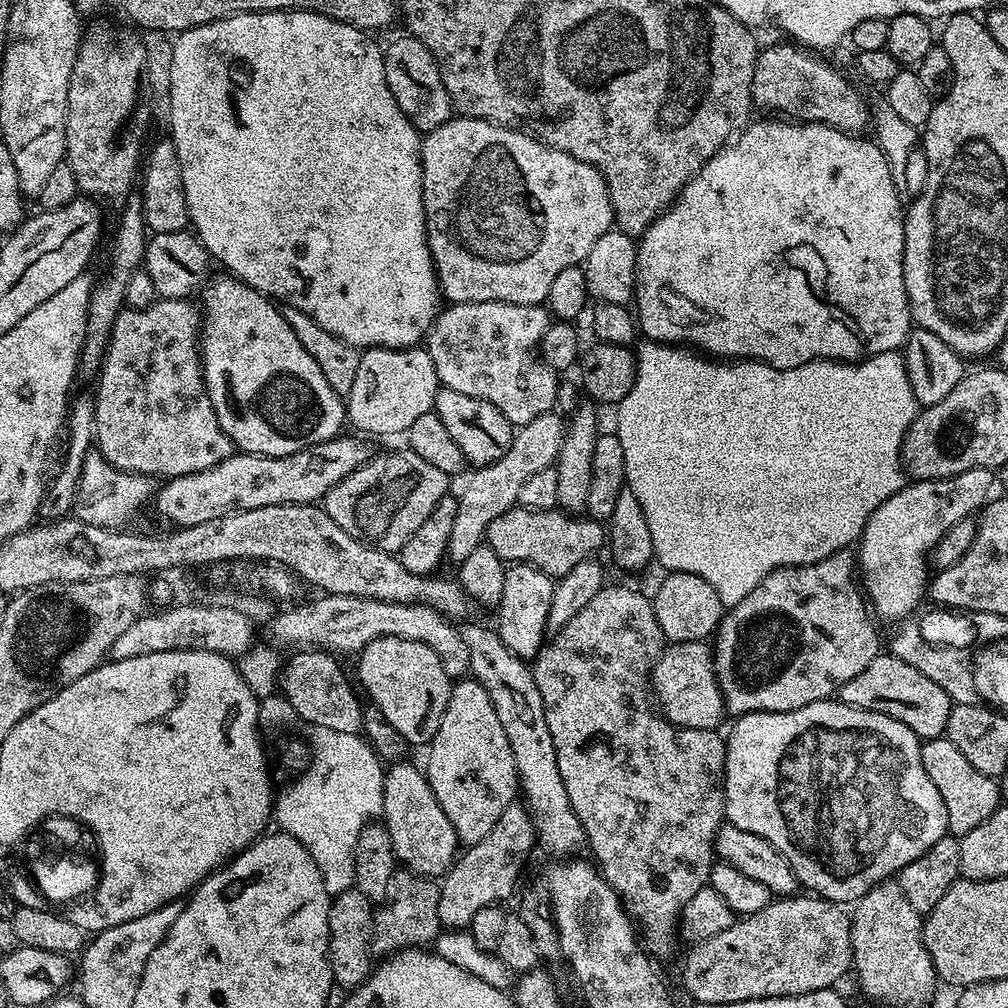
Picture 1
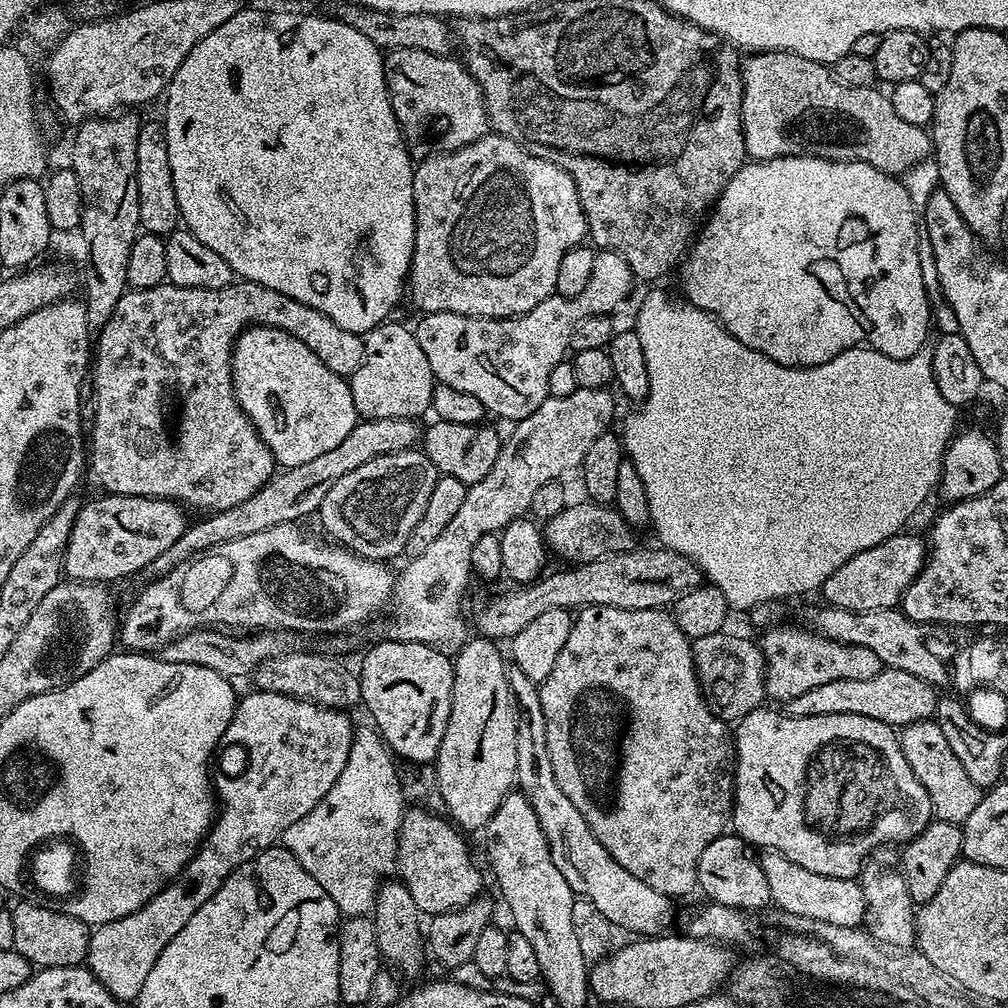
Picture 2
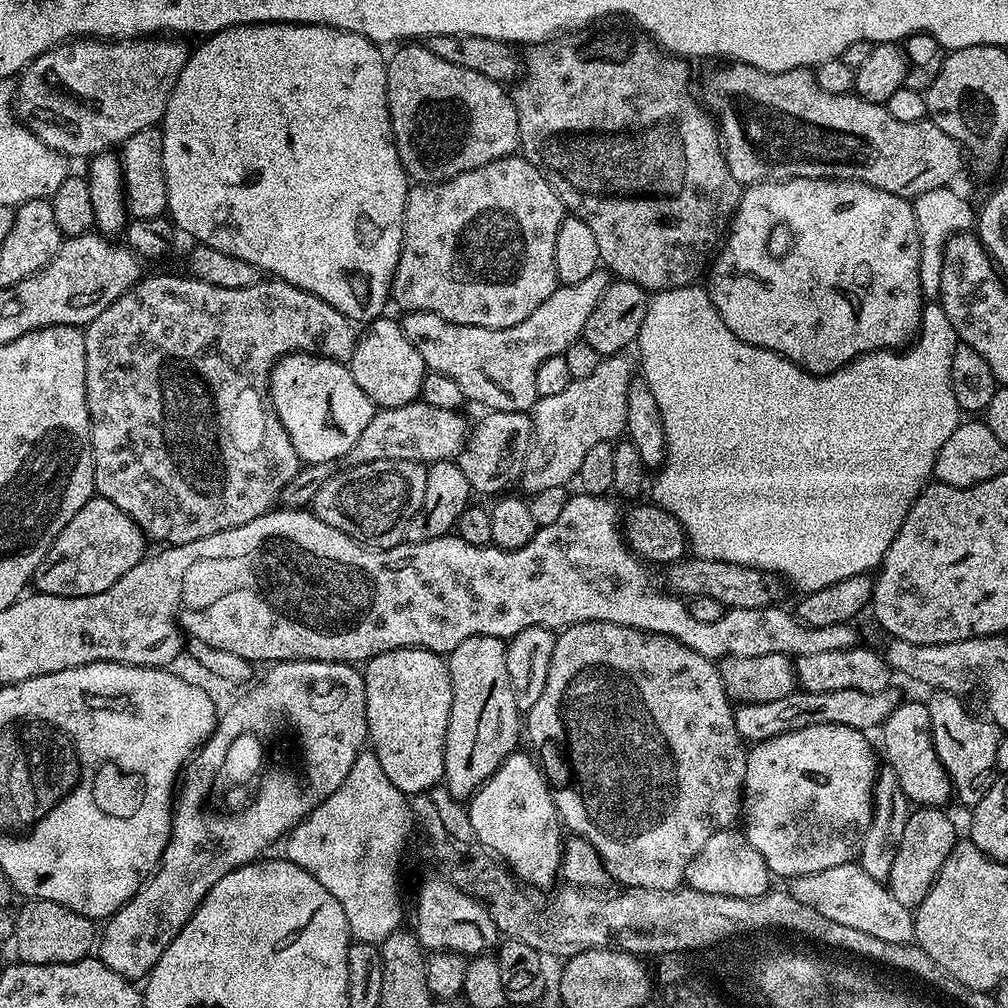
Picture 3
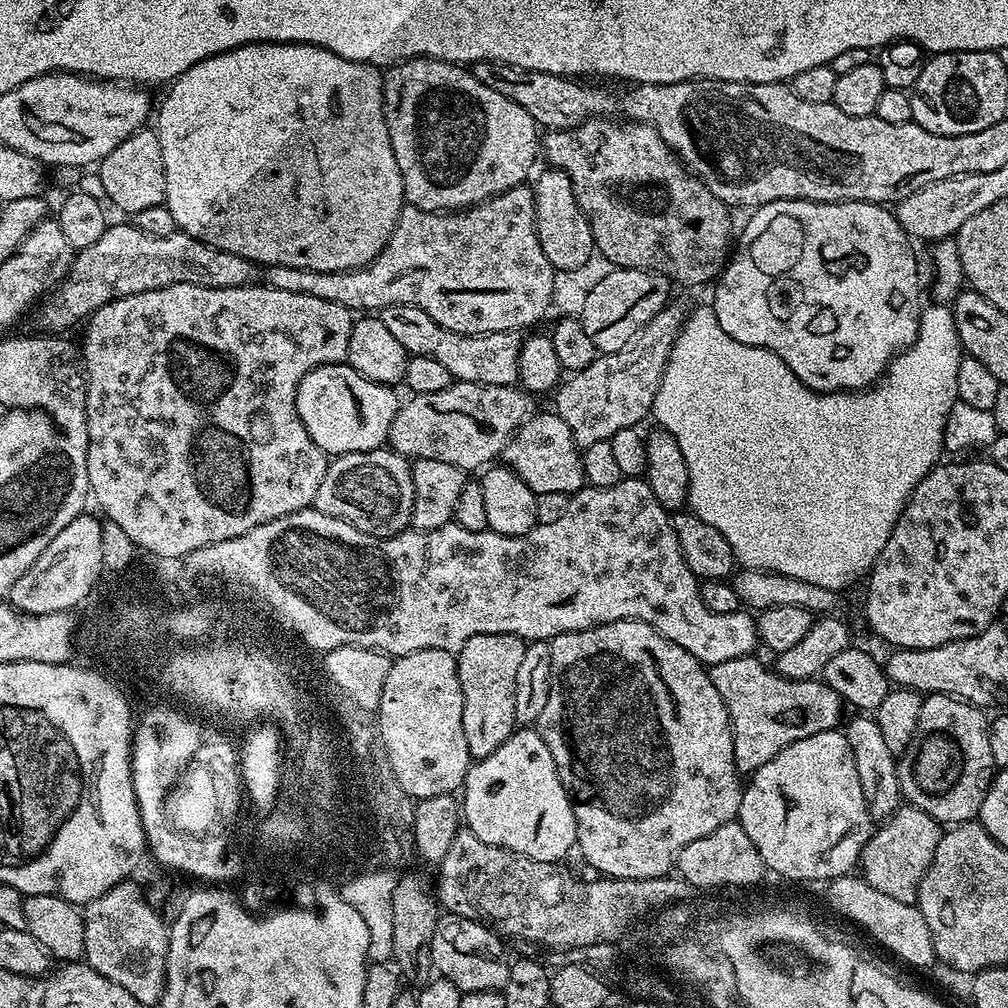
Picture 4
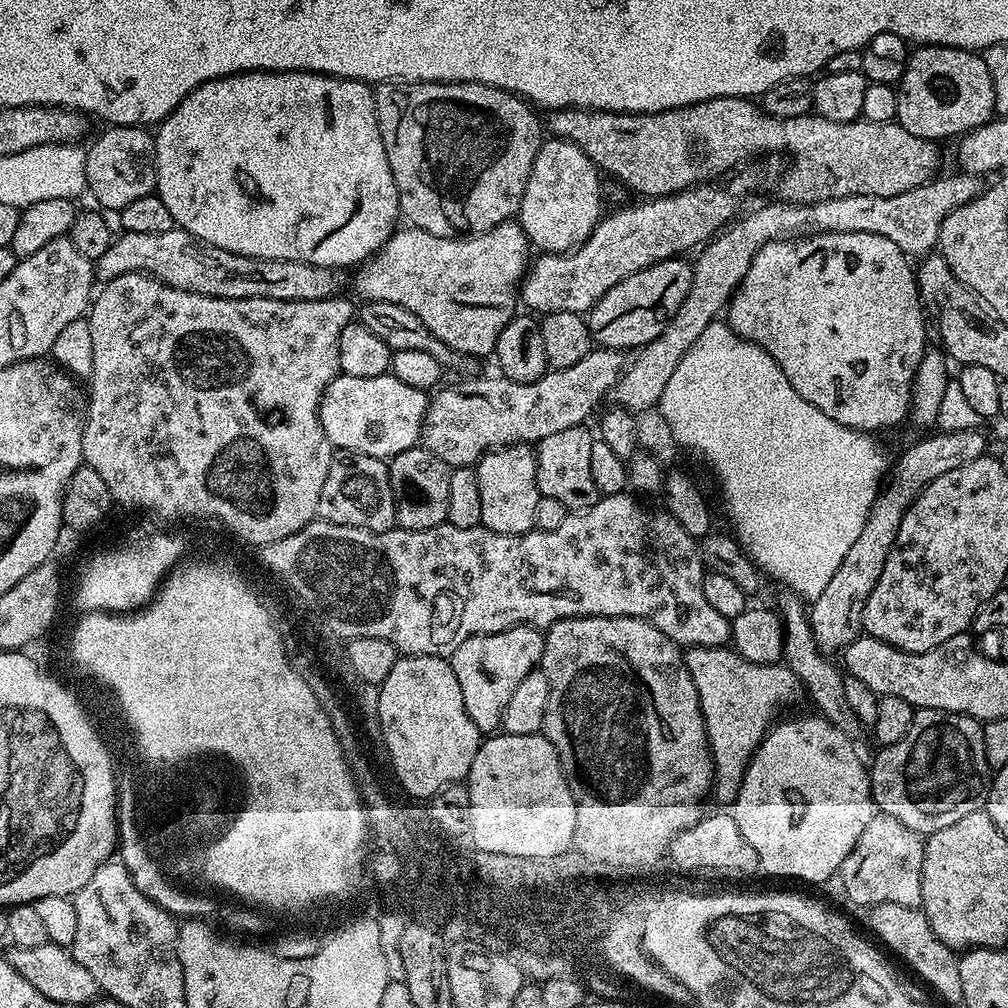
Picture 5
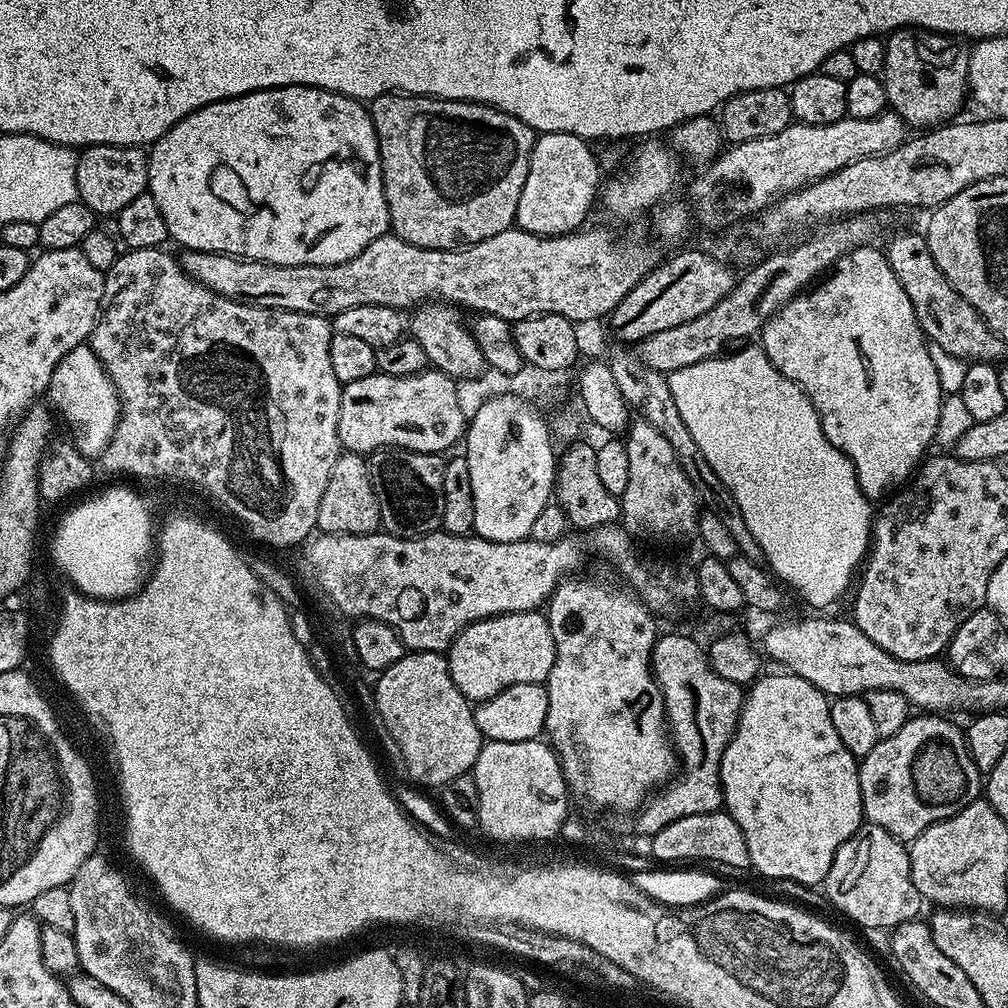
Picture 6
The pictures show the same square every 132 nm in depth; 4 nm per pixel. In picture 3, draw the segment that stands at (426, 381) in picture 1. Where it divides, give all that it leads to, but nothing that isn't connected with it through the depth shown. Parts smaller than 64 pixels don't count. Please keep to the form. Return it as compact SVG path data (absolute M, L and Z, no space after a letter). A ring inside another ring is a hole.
M377 318L367 325L368 333L357 339L350 361L354 382L358 382L358 387L377 409L417 403L421 399L420 391L426 375L422 354L418 354L410 338L406 338L403 323L399 319L388 319Z

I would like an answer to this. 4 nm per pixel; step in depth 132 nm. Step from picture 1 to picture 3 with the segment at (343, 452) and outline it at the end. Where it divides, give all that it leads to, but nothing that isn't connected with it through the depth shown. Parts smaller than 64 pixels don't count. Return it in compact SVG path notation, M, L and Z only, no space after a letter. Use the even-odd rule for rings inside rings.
M100 495L92 499L66 522L62 534L56 536L43 564L36 568L34 588L55 596L89 596L110 590L122 574L126 574L146 555L144 531L114 502ZM36 584L36 585L35 585Z

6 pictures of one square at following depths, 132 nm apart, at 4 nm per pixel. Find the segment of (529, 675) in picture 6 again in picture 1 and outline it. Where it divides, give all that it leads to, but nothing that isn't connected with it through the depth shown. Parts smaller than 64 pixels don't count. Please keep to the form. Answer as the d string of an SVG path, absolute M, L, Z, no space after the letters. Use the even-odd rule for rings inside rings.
M460 678L453 683L442 722L426 751L428 781L438 806L454 826L457 841L464 846L482 842L494 830L494 822L502 818L502 810L517 799L518 777L506 730L498 722L498 710L494 710L490 694L476 679Z

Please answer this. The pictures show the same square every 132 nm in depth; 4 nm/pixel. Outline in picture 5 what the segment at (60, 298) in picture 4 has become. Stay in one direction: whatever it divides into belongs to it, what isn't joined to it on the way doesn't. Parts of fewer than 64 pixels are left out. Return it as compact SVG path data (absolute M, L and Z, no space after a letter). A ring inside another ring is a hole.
M174 227L166 233L132 233L121 231L113 239L110 250L102 254L102 258L94 261L94 276L97 281L107 282L127 272L142 272L153 276L163 284L172 288L186 290L203 296L214 298L274 298L282 302L314 302L337 295L340 289L339 271L314 266L297 260L267 260L266 258L250 258L242 254L234 254L230 250L222 250L222 246L210 246L210 242L202 242L194 234L185 232L183 228Z

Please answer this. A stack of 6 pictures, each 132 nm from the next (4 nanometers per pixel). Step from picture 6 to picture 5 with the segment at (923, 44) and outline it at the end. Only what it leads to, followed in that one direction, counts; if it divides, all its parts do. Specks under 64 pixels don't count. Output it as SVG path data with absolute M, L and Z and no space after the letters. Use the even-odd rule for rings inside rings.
M938 44L920 46L909 55L906 70L899 84L895 85L898 114L895 123L901 124L910 134L923 140L941 142L947 136L960 138L993 119L996 112L994 82L983 55L966 48L942 48Z

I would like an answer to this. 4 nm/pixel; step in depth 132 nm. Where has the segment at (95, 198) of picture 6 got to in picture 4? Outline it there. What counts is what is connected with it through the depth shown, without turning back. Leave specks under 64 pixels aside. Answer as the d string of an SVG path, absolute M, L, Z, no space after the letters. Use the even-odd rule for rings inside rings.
M145 126L139 132L130 134L126 142L118 142L110 154L98 165L100 171L99 191L106 197L107 203L121 208L127 214L149 209L164 204L166 194L166 174L162 166L162 146L158 142L155 131Z

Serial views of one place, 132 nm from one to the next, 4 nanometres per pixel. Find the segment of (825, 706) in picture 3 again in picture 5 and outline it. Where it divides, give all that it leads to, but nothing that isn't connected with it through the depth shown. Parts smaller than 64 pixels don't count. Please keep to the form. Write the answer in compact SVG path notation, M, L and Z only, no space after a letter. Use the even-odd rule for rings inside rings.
M728 646L688 648L684 665L690 670L694 690L698 690L708 748L712 751L712 792L724 803L721 805L728 806L736 799L752 756L769 728L777 723L780 708L795 698L802 685L787 664L755 664Z

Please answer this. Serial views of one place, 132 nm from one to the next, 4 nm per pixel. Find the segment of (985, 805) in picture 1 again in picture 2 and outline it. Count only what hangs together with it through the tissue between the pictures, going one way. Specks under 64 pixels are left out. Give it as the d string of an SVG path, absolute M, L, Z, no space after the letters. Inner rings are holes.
M935 719L919 720L913 724L903 725L899 733L902 754L906 754L906 762L910 762L910 770L914 770L914 778L926 786L926 794L930 794L930 806L933 817L942 822L963 826L966 818L978 806L982 790L966 774L962 762L958 762L954 750L950 750L950 742L946 742L946 734L942 734L942 726L938 726Z

